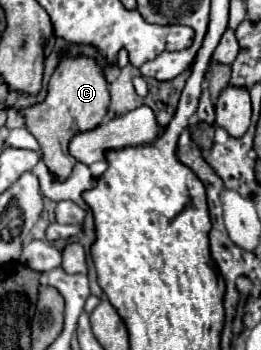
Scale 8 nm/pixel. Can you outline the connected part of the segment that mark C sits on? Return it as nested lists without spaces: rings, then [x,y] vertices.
[[[60,52],[60,62],[54,74],[50,76],[46,98],[34,106],[20,110],[20,114],[26,120],[26,128],[34,134],[34,138],[40,144],[46,166],[62,180],[70,176],[76,164],[76,160],[68,152],[70,138],[78,132],[96,128],[106,118],[108,104],[110,104],[110,94],[108,94],[104,68],[90,56],[84,56],[84,54],[70,56]]]

